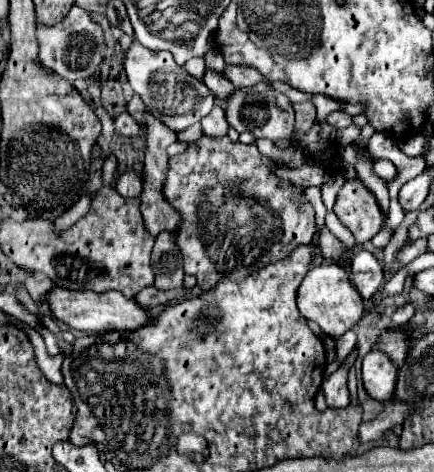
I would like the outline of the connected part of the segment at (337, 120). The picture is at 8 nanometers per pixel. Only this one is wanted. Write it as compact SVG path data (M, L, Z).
M338 110L334 111L326 118L327 123L335 127L337 130L348 127L352 124L352 120L352 116Z

